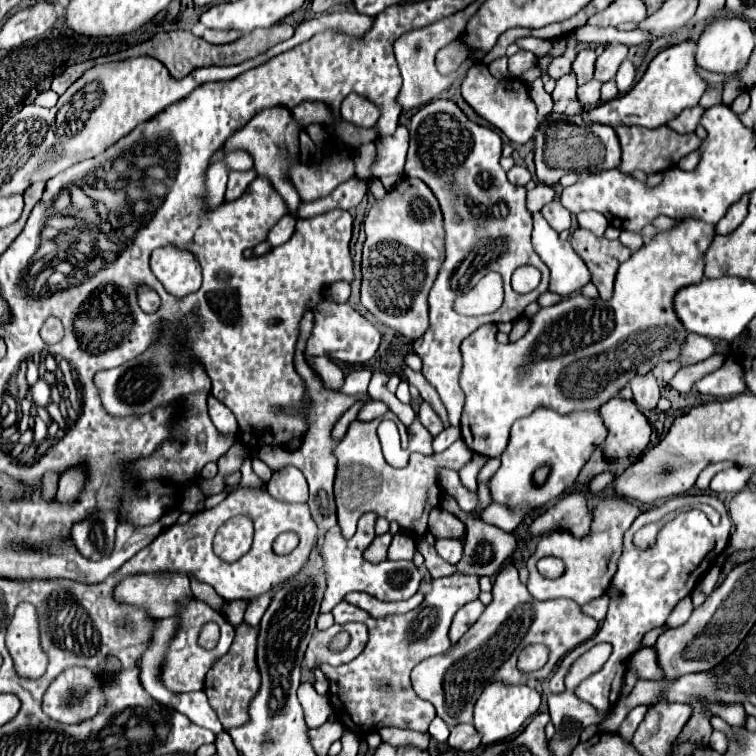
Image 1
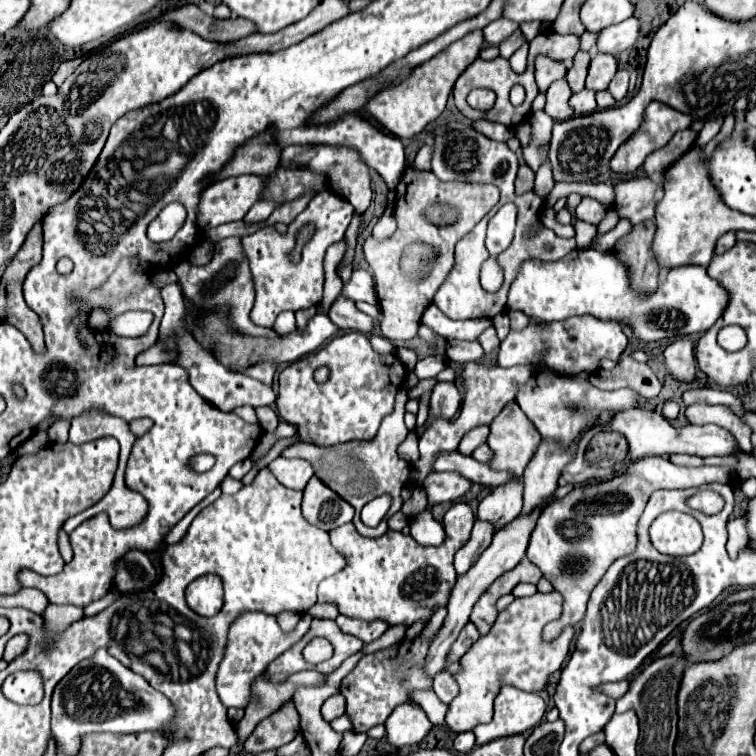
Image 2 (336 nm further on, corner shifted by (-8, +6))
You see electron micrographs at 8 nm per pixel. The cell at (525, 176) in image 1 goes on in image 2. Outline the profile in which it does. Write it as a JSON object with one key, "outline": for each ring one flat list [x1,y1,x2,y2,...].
{"outline":[[520,165,516,177,516,193,526,193,534,187,534,171,528,165]]}

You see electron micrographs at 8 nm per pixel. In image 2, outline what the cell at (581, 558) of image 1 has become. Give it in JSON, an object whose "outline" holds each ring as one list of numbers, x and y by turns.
{"outline":[[644,457,628,465,626,473,610,479,600,481,592,485,576,485,564,499,556,499,556,505,548,505,544,513,540,515,532,535,530,535,530,547,526,551,526,557,538,565,542,575,552,583,556,591,564,597,564,611,560,617,562,625,576,625,584,619,586,603,590,599,592,589,598,585,606,569,620,557,630,555,636,549,636,525,642,517,642,511,648,503,648,497,656,489,688,489,688,487,702,487,710,483,732,483,736,481,736,473,730,467,678,467,666,457]]}

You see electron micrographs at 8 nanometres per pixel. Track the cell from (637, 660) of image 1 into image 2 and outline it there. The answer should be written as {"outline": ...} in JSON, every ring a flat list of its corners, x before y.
{"outline":[[628,679,618,681,618,683,606,683,606,685,602,685,602,691,604,691,604,693,608,693,610,697,618,699,620,695,624,695,624,693,628,691]]}

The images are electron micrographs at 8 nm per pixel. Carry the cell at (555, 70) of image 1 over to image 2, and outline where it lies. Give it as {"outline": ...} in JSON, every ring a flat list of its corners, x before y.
{"outline":[[544,55,536,57,534,65,536,65,536,83,540,91,546,91,552,81,566,77,566,71,568,71,564,61,552,61,550,57,544,57]]}

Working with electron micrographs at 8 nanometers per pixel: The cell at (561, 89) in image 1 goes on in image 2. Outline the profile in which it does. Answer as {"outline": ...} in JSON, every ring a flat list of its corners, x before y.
{"outline":[[560,79,560,81,554,81,548,91,546,91,546,107,544,111,554,119,554,121,566,121,570,119,574,113,572,113,572,105,568,105,572,97,572,91,568,89,568,81,566,79]]}

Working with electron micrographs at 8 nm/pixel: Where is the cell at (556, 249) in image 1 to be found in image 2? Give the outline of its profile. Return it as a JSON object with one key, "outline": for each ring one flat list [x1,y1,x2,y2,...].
{"outline":[[576,249,556,263,524,261,508,293,508,309,524,311,534,321,560,321,572,315,594,315,630,323,638,339,660,341,680,335,706,333,728,307,728,291,704,271,684,265,666,273,658,289,646,297,630,289,626,267,610,253]]}

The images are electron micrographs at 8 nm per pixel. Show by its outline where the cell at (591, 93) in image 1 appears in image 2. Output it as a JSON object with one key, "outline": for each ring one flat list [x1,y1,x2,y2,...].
{"outline":[[582,89,580,93,574,93,570,97,570,105,574,107,574,115,588,115,596,111,596,93,592,89]]}

